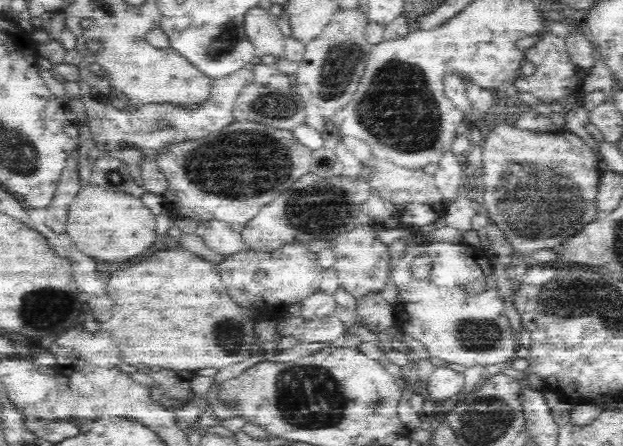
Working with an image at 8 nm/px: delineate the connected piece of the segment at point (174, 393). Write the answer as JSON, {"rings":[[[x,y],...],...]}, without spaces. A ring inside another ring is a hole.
{"rings":[[[152,370],[152,388],[150,388],[150,400],[154,406],[162,406],[168,410],[176,410],[190,400],[194,400],[194,388],[192,380],[196,372],[174,372],[174,370]]]}

